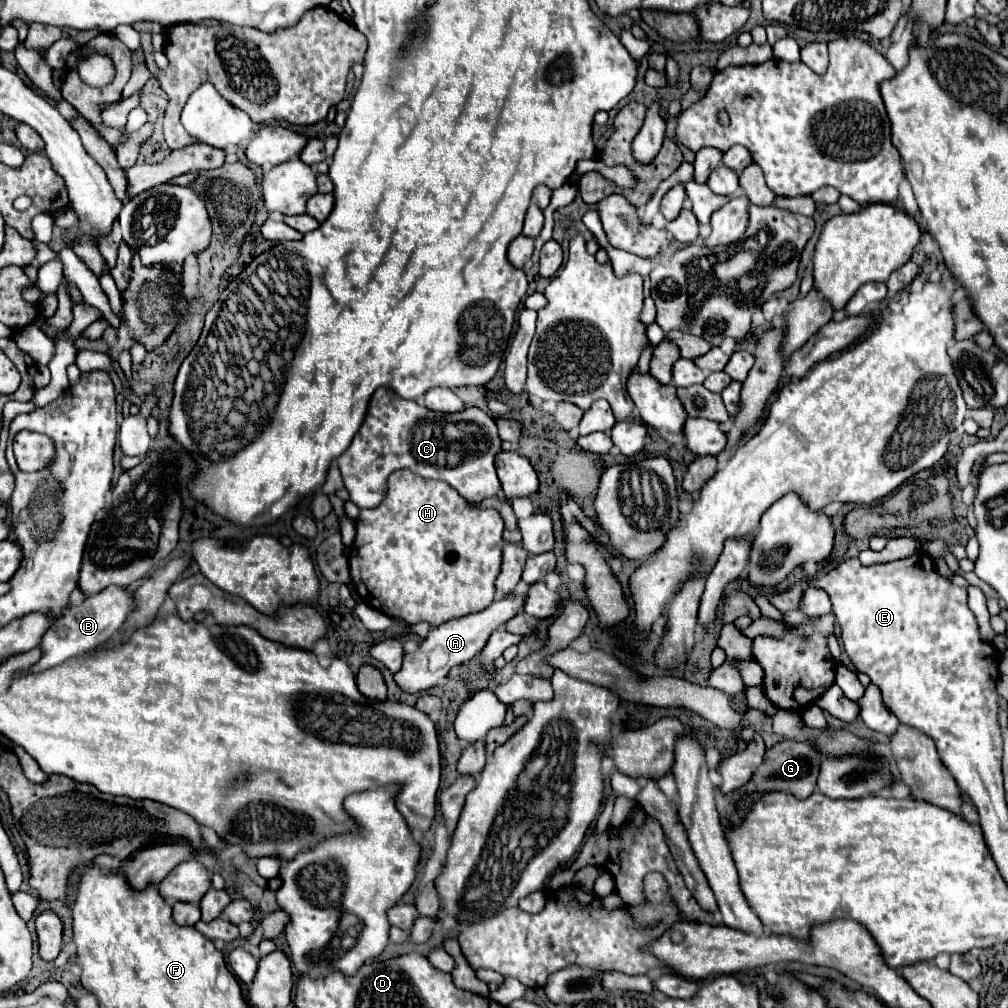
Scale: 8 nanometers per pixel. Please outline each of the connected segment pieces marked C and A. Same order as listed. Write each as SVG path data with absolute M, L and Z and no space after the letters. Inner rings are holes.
M394 389L374 391L366 419L352 439L352 445L338 457L338 467L350 501L364 507L376 507L386 491L386 479L396 469L410 469L426 479L442 479L470 503L498 495L494 455L500 449L498 427L494 419L478 407L462 413L434 413L416 401L402 399Z
M510 593L506 597L496 599L482 613L466 615L462 619L444 623L442 627L434 627L428 633L428 637L422 641L422 645L414 653L410 653L410 655L404 657L402 669L394 675L396 685L402 691L406 691L406 693L418 693L418 691L426 691L426 689L436 687L438 683L442 683L442 679L448 675L448 671L452 667L466 665L468 661L472 661L484 649L484 645L488 643L490 635L524 609L524 599L526 599L526 595Z

